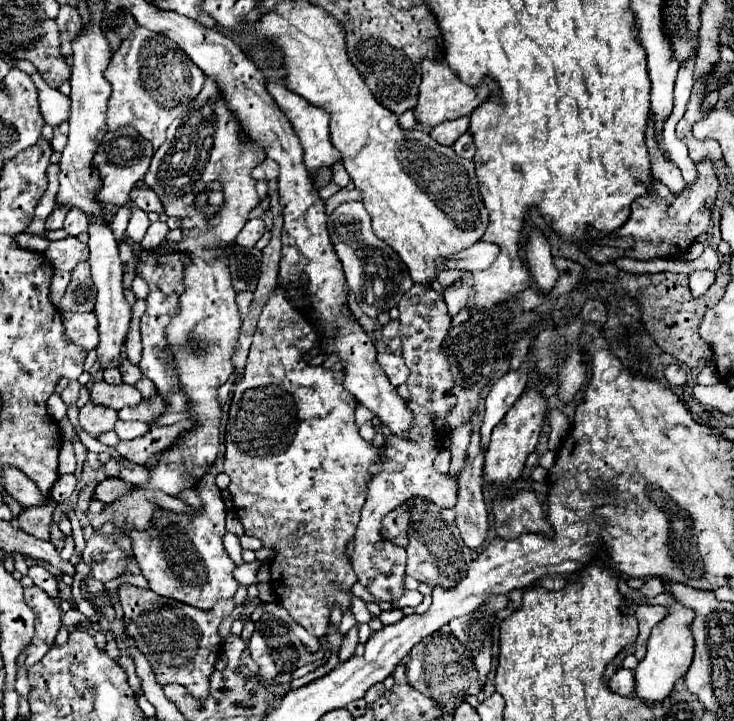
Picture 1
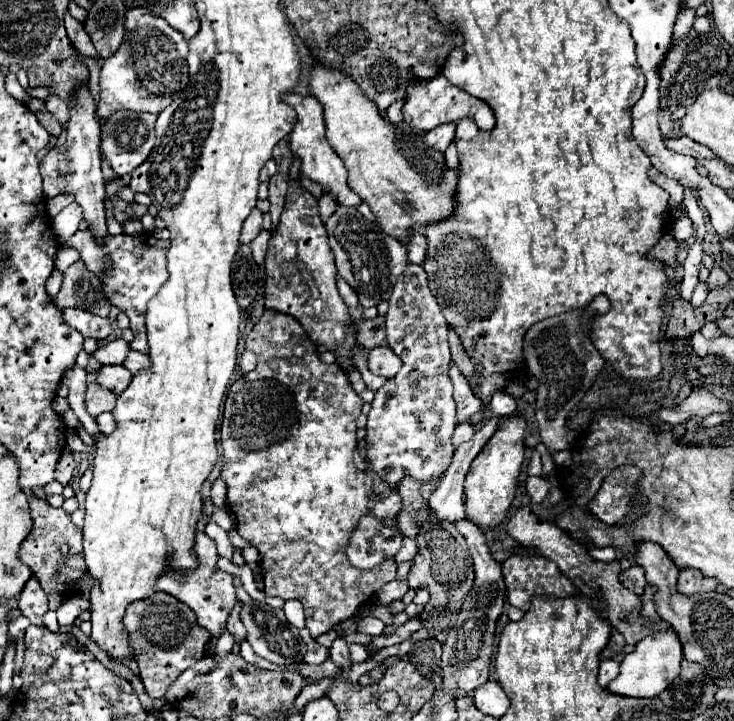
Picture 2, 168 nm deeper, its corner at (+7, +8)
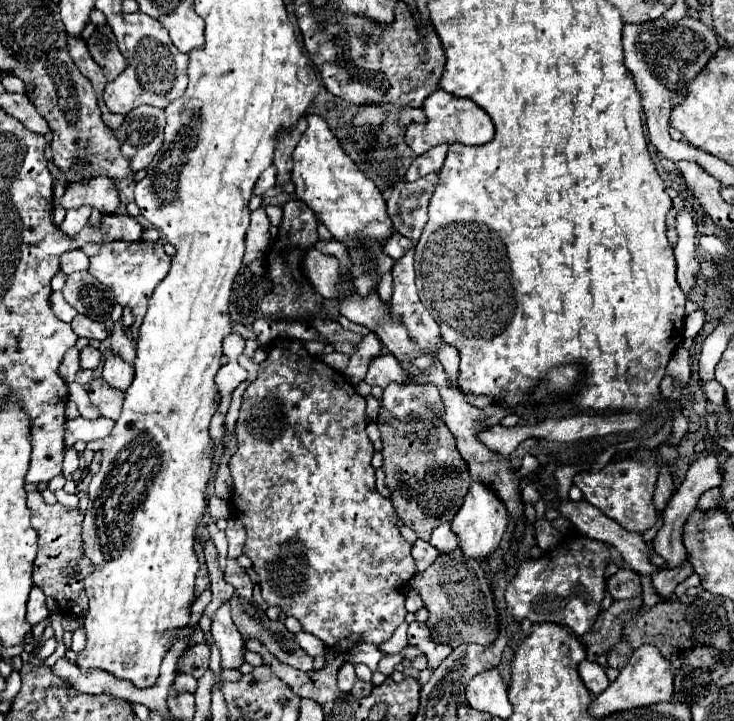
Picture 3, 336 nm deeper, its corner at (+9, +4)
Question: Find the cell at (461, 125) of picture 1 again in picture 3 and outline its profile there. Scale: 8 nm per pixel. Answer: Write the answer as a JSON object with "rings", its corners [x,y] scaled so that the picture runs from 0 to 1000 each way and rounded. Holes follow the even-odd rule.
{"rings":[[[602,198],[591,207],[583,209],[583,215],[572,215],[564,221],[564,226],[559,229],[556,240],[553,240],[553,251],[567,251],[583,240],[597,240],[605,229],[605,221],[608,221],[608,212],[610,212],[610,201]]]}

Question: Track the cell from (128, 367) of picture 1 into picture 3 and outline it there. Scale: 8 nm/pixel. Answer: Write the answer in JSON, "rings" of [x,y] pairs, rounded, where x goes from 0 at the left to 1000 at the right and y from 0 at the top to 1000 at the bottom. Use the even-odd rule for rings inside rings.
{"rings":[[[114,481],[112,487],[109,487],[109,509],[112,512],[134,512],[134,506],[136,506],[136,501],[139,501],[139,490],[134,487],[134,484],[128,484],[128,481]]]}

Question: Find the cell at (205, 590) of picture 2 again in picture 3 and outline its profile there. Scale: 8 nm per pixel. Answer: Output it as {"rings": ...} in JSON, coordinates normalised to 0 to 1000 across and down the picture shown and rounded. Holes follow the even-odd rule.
{"rings":[[[311,836],[300,839],[294,859],[289,861],[289,883],[292,883],[292,892],[297,892],[297,897],[300,897],[302,925],[305,928],[324,928],[332,920],[335,892],[313,859],[313,839]]]}

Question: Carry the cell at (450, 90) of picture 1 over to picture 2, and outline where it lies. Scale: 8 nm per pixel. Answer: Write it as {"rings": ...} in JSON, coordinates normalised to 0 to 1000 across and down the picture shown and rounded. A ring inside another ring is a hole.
{"rings":[[[597,101],[589,110],[561,110],[556,118],[556,135],[553,135],[553,143],[548,148],[548,157],[550,157],[550,168],[556,173],[561,173],[564,179],[572,179],[572,182],[586,182],[586,179],[591,179],[602,171],[613,171],[613,168],[621,171],[635,160],[643,162],[657,182],[668,182],[676,171],[673,157],[662,140],[643,135],[632,123],[616,118],[602,101]]]}

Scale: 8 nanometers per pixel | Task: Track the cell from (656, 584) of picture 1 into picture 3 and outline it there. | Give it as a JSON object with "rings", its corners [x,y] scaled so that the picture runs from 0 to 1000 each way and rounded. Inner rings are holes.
{"rings":[[[842,789],[831,803],[828,803],[828,822],[834,825],[837,834],[845,831],[861,831],[875,822],[872,811],[872,798],[861,789]]]}

